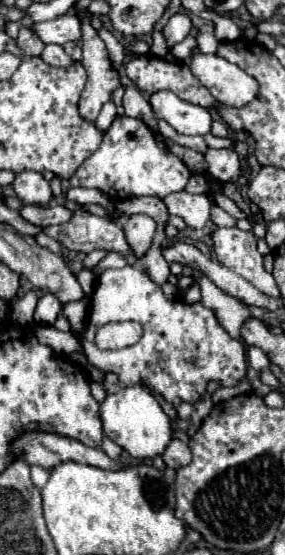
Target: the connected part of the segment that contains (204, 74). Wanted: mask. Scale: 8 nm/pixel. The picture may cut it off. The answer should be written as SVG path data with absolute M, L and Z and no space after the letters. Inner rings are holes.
M196 52L188 60L188 66L202 86L206 86L212 96L226 106L246 106L258 94L258 82L252 76L216 54Z

